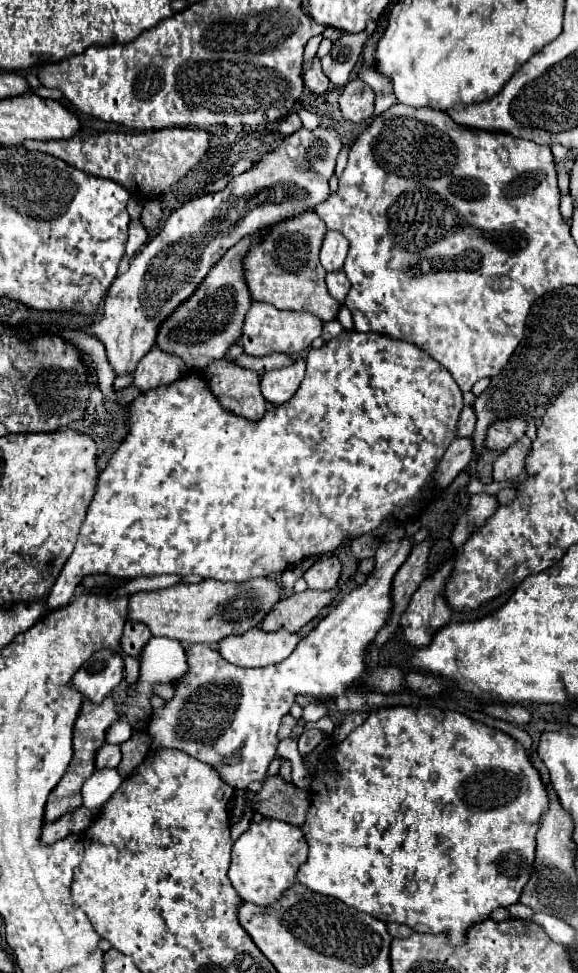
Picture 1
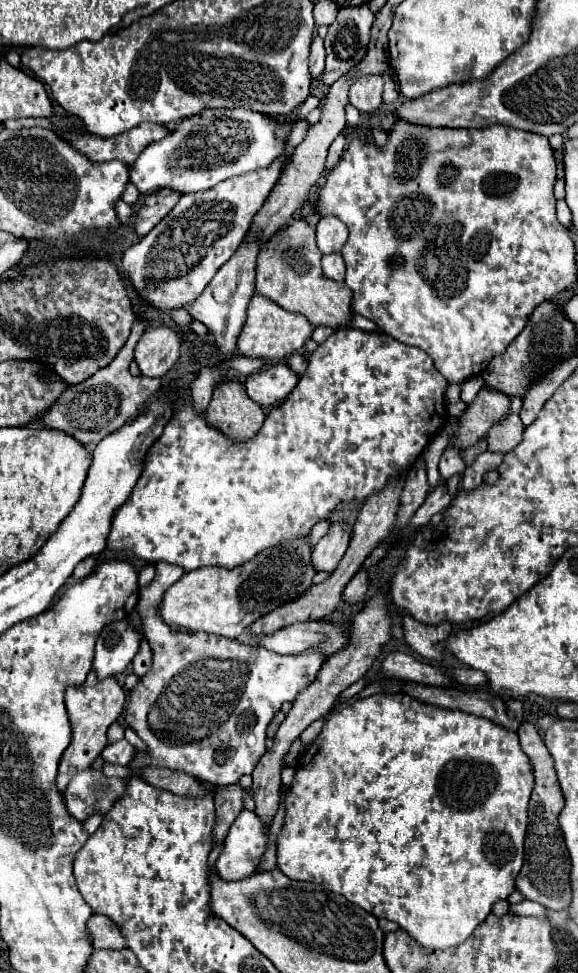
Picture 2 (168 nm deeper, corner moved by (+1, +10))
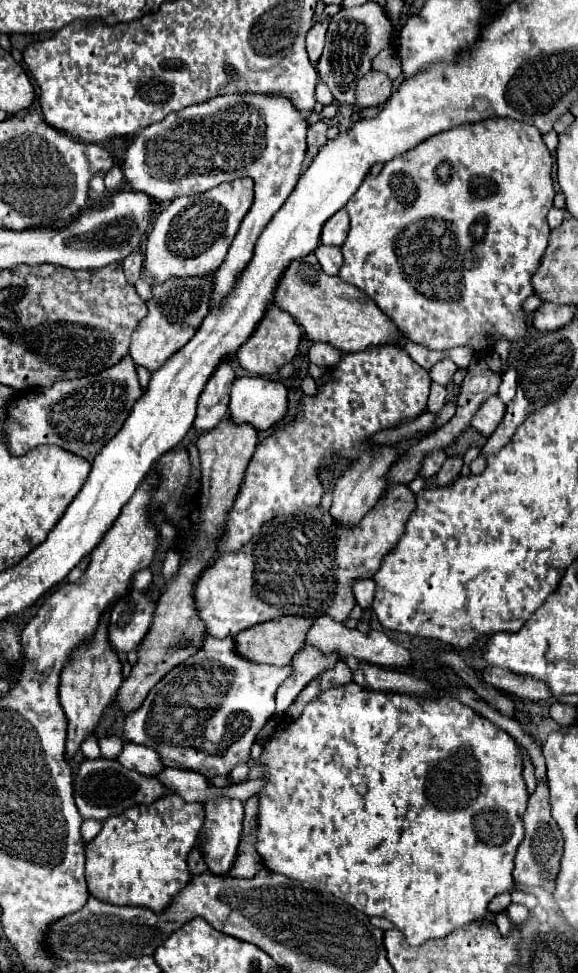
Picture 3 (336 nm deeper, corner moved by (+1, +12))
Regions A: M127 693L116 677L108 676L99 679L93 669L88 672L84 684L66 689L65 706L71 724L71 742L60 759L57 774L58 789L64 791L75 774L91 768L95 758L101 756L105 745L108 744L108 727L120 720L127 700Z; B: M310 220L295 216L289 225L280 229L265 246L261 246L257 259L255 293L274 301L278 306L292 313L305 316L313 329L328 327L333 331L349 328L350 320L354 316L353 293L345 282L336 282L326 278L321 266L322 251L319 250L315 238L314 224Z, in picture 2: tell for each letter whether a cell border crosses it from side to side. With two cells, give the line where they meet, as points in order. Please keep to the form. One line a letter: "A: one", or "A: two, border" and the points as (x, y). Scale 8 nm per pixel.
A: one
B: one

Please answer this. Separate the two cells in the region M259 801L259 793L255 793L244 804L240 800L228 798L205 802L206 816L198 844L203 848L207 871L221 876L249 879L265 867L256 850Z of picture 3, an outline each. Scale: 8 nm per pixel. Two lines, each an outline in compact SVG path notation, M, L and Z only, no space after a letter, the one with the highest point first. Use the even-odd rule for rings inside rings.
M255 793L243 804L245 813L241 842L234 866L227 876L249 879L265 867L259 852L256 850L259 801L259 793Z
M218 798L205 802L205 822L198 838L198 844L203 848L207 871L216 875L228 875L234 866L238 854L245 808L237 799Z

